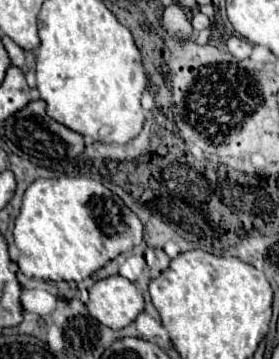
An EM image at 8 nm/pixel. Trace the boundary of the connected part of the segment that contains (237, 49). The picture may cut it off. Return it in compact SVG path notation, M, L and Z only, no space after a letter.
M230 36L230 38L226 40L226 50L228 50L232 56L236 56L236 58L248 58L252 46L250 46L250 42L248 42L246 38L242 38L242 36Z

